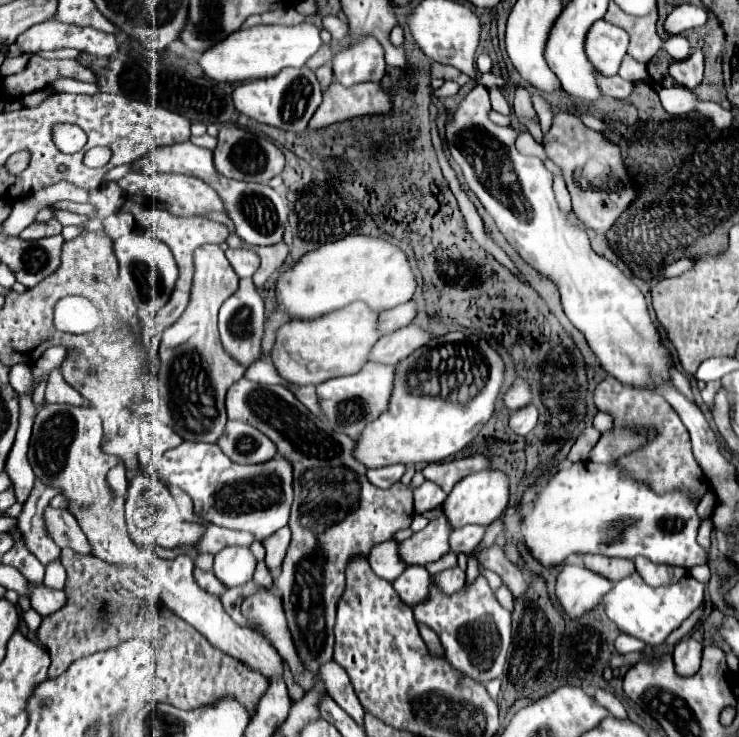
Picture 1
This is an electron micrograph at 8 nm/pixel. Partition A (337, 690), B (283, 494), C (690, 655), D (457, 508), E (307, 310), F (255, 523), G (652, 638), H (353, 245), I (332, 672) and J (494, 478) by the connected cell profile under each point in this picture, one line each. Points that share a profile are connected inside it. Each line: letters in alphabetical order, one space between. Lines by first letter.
A I
B F
C
D J
E H
G

